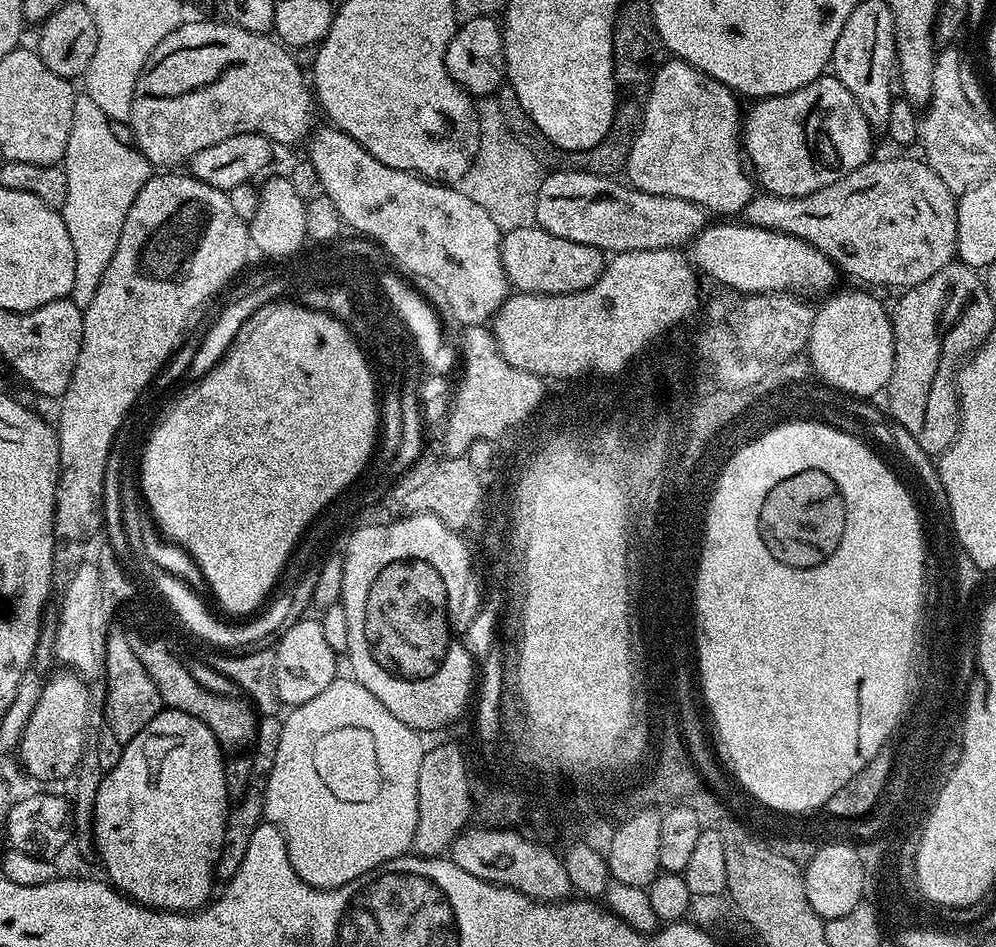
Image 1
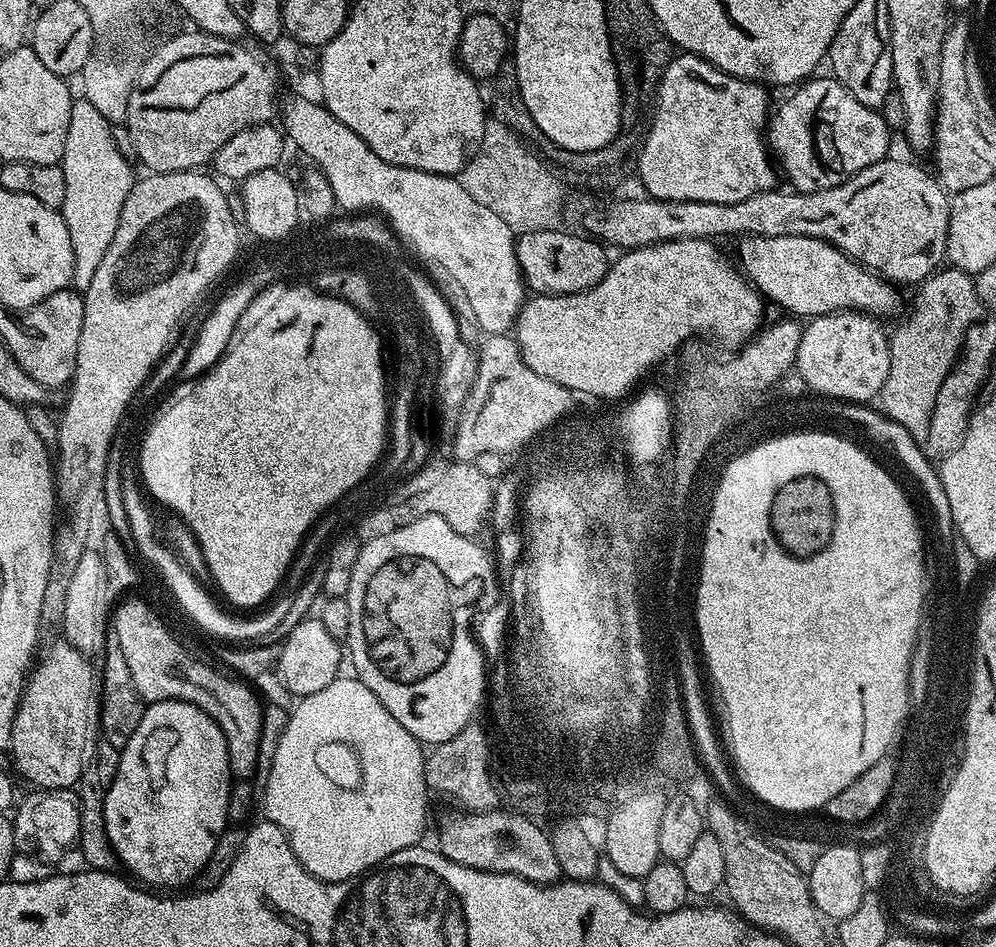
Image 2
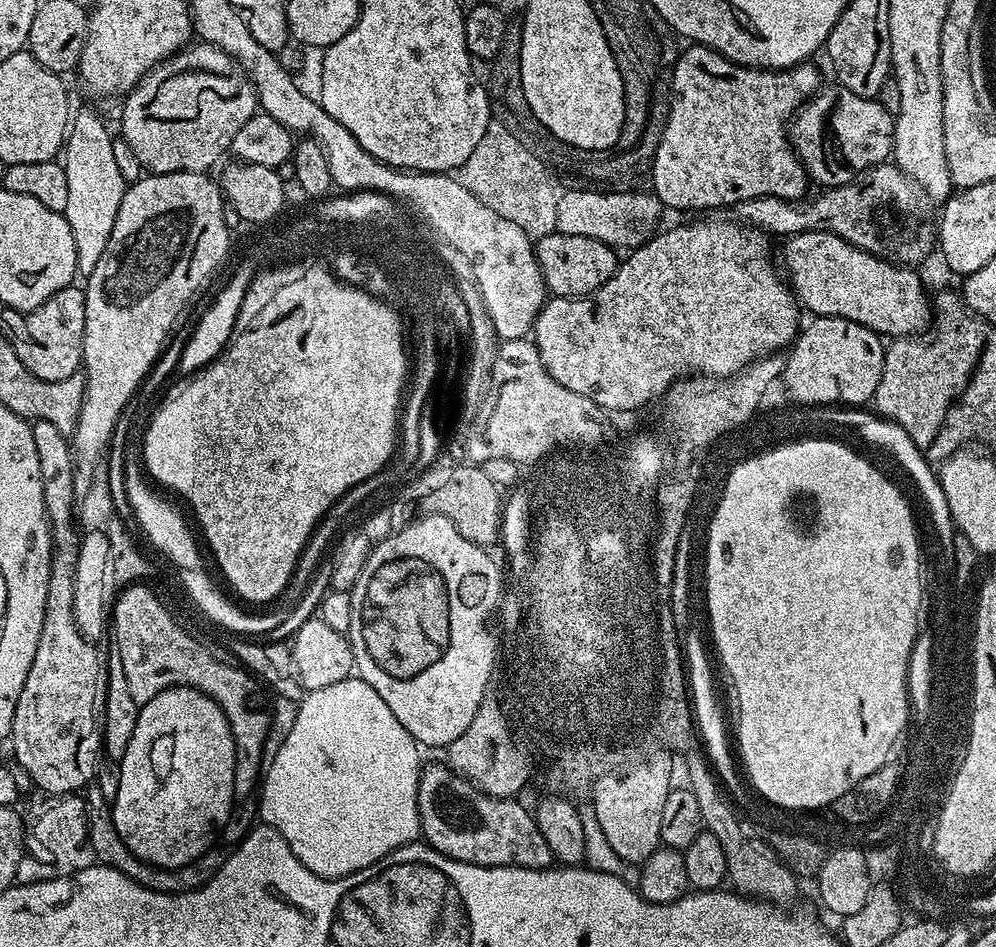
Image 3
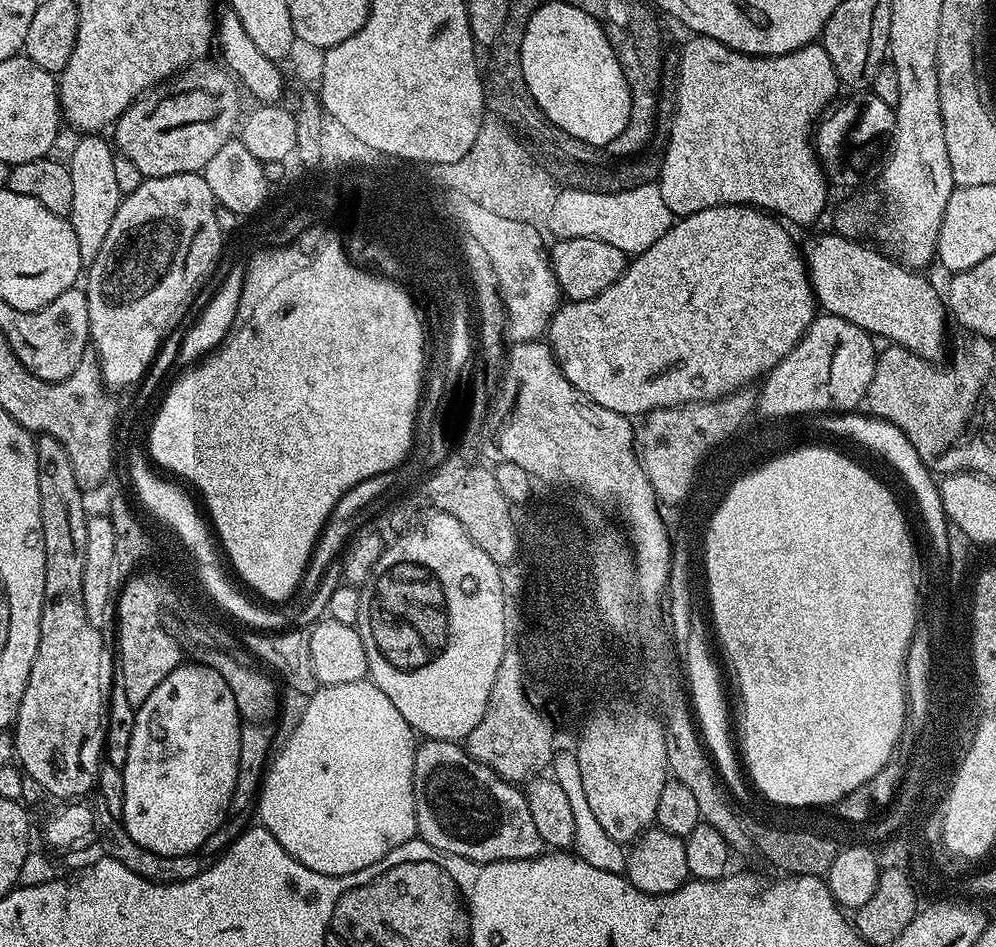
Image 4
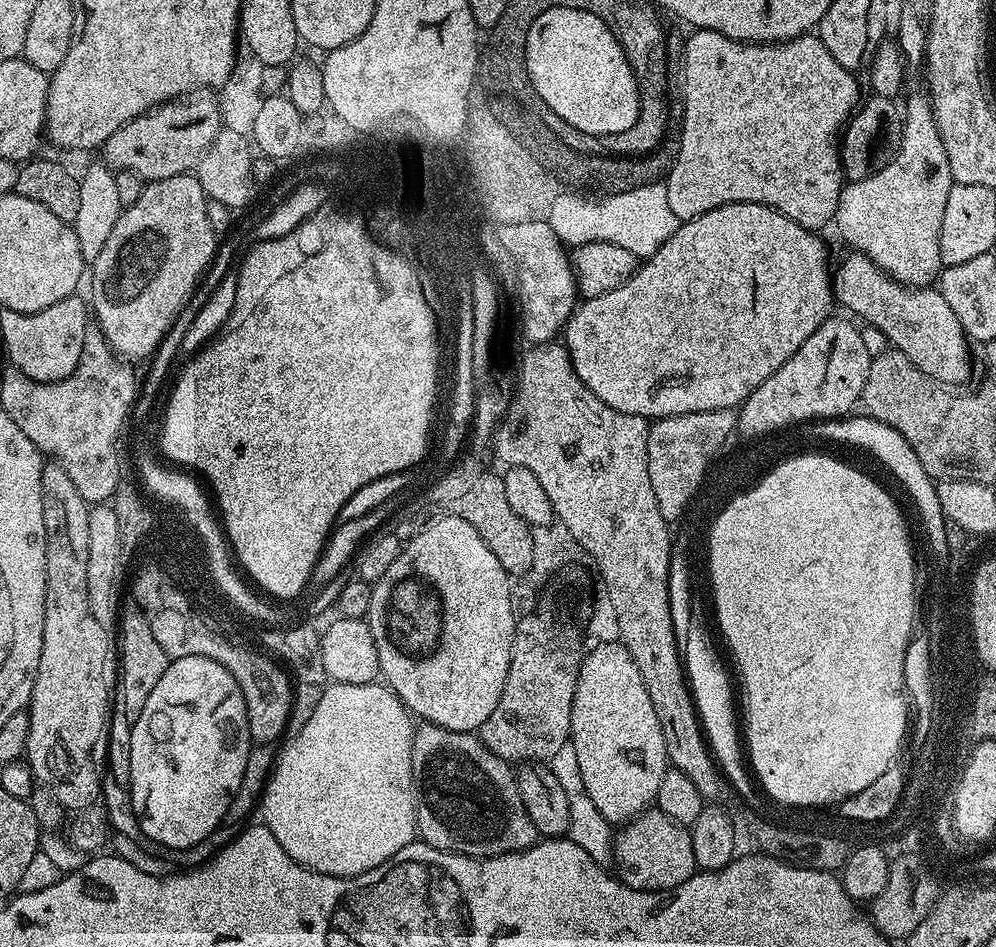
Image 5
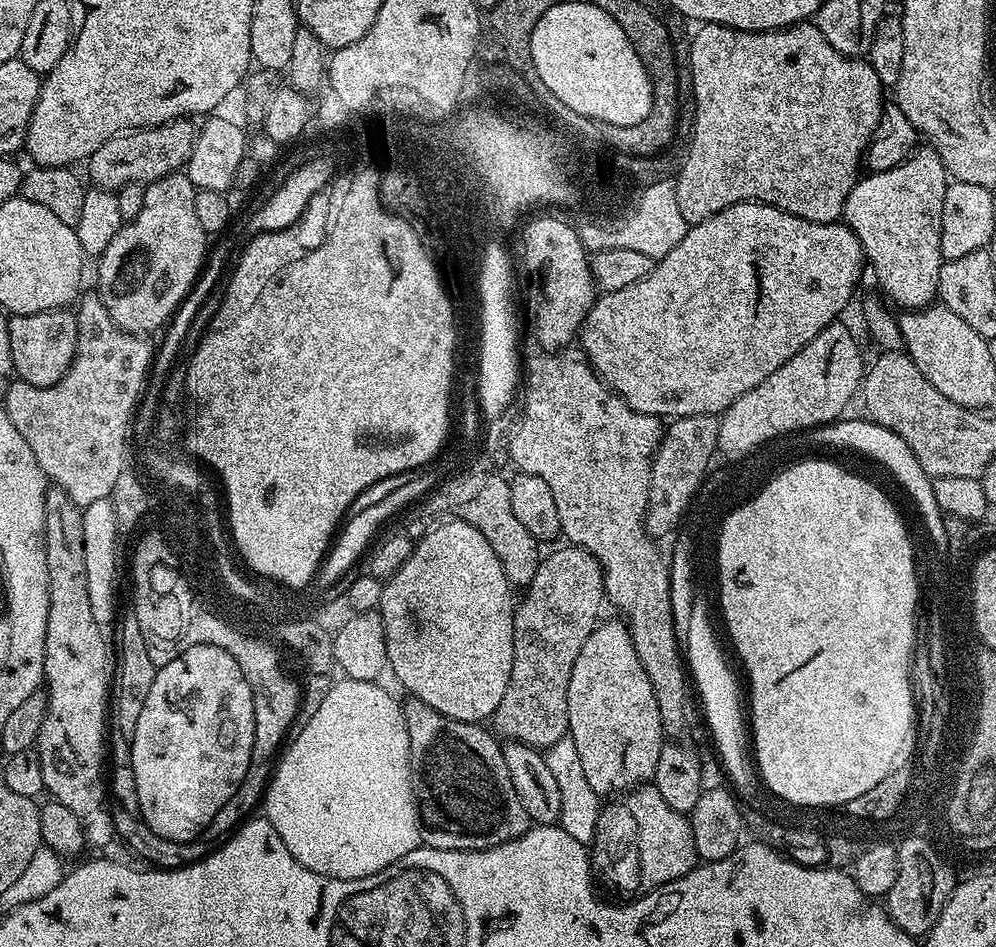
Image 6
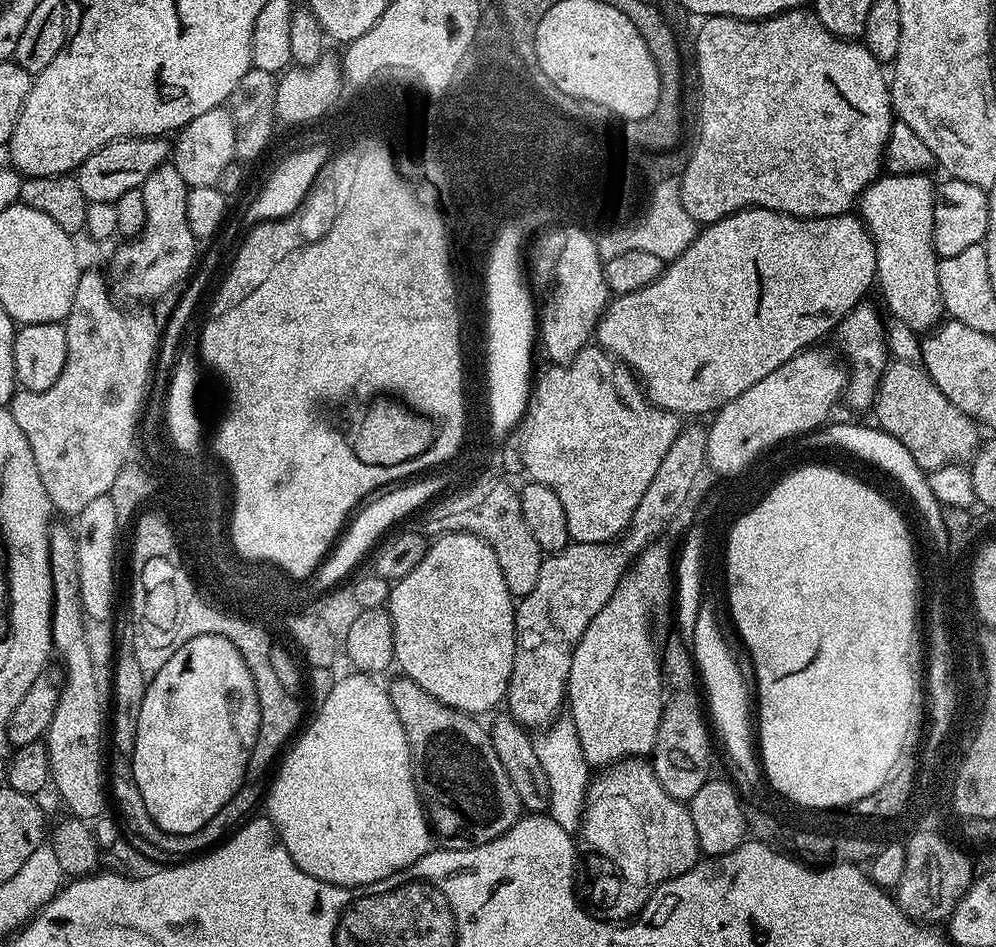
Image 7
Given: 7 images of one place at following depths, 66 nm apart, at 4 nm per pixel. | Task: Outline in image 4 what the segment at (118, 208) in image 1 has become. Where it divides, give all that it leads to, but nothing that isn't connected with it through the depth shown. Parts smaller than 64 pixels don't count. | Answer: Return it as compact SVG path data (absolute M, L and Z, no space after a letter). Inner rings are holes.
M100 134L81 135L81 140L72 148L72 160L67 161L70 179L74 181L74 206L70 219L74 238L78 238L80 263L84 266L92 264L94 258L98 258L98 250L102 242L106 242L110 222L114 222L114 214L122 199L114 174L114 148L102 137Z

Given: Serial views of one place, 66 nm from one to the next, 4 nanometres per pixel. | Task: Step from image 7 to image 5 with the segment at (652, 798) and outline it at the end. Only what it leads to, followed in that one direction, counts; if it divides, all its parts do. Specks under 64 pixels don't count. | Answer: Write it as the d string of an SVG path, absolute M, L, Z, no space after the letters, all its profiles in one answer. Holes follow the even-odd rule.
M658 810L634 817L615 833L612 845L615 875L639 892L667 892L696 875L691 831Z

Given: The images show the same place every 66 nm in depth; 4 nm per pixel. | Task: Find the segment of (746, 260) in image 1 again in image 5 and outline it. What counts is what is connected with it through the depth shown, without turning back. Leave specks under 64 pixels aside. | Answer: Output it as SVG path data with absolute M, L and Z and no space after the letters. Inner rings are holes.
M855 250L849 251L847 253L849 256L845 258L844 261L841 262L840 265L835 265L834 275L832 278L832 295L834 297L835 303L837 305L840 304L844 308L849 308L850 311L853 312L851 315L853 317L861 316L862 319L865 320L868 324L873 324L874 327L877 328L878 331L881 332L882 335L885 336L886 339L889 340L891 347L895 349L895 351L901 352L902 354L906 354L906 358L910 358L910 362L914 362L914 366L918 366L918 370L922 370L922 374L926 374L931 380L937 380L941 386L949 386L948 384L964 384L968 379L972 376L972 356L968 353L968 347L970 347L970 341L965 333L964 327L958 322L958 314L954 314L954 310L948 303L946 303L946 298L942 298L942 294L940 293L939 287L936 286L925 286L922 288L913 288L907 284L899 284L898 281L893 278L893 276L887 276L881 268L876 267L876 264L870 258L866 258L861 254L861 252L857 252Z

